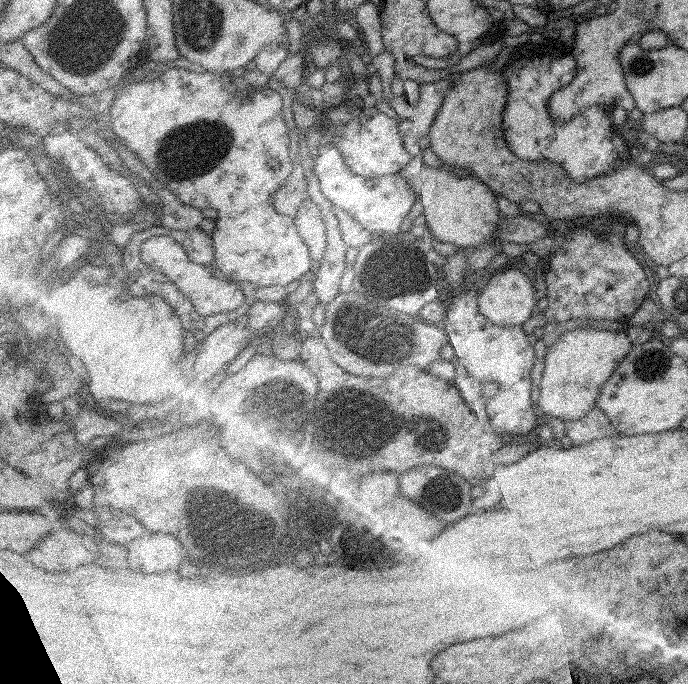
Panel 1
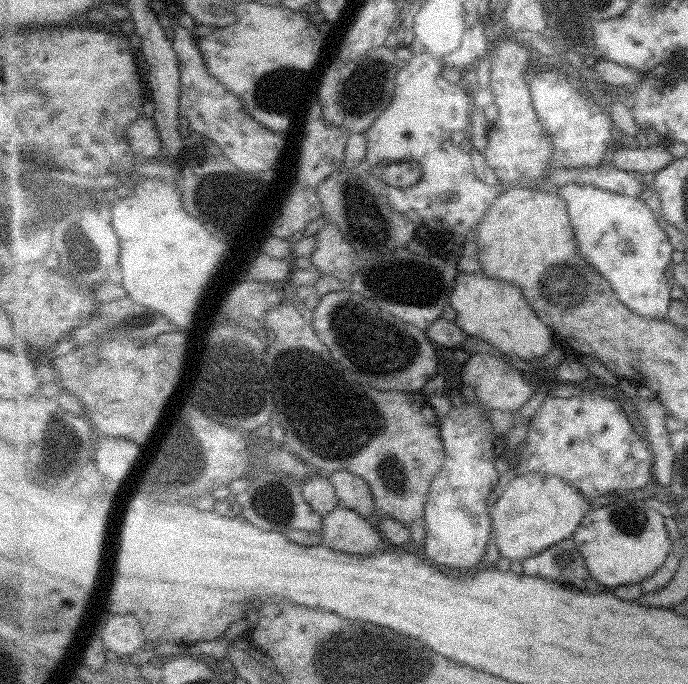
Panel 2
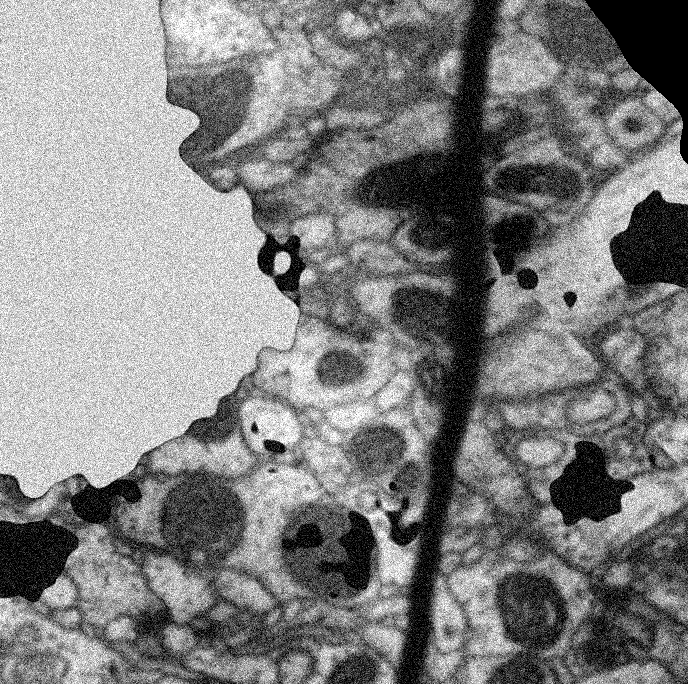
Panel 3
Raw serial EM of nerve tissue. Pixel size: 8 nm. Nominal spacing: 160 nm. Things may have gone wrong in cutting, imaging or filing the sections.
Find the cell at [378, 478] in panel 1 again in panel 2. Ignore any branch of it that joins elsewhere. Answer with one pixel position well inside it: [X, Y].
[320, 491]

